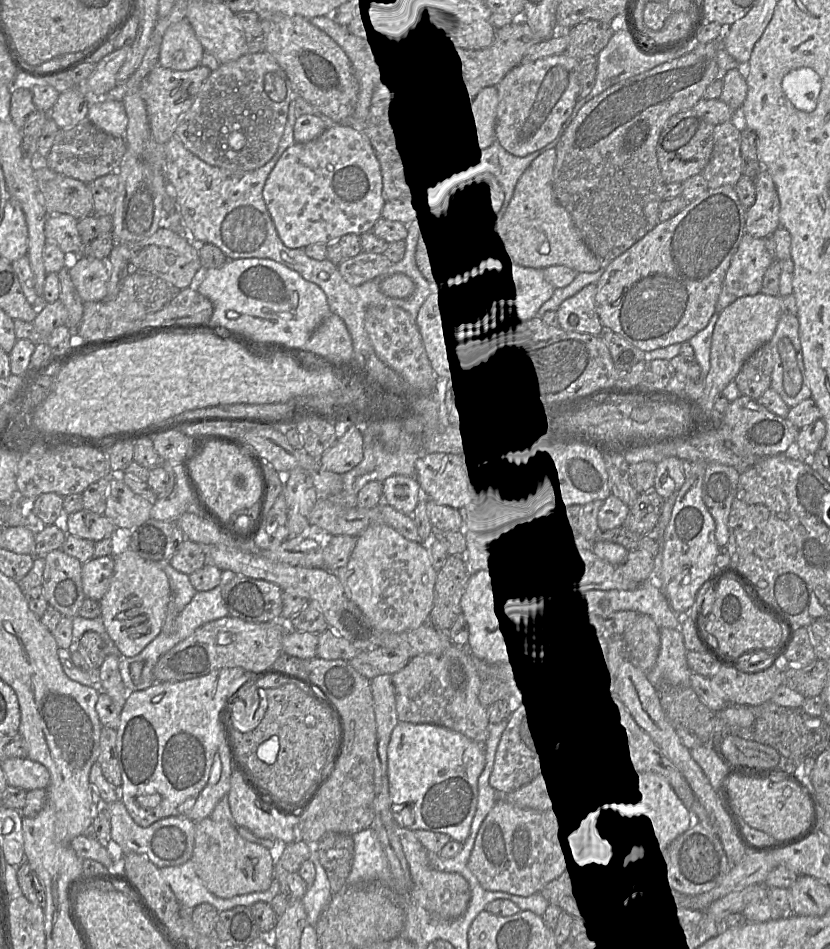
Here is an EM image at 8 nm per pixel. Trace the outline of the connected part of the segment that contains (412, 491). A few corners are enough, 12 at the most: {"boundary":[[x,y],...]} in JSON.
{"boundary":[[414,476],[383,482],[383,501],[411,515],[419,502]]}

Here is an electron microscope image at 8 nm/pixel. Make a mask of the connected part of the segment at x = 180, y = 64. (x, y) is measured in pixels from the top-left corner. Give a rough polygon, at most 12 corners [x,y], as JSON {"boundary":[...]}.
{"boundary":[[187,19],[172,24],[159,65],[188,71],[204,48]]}

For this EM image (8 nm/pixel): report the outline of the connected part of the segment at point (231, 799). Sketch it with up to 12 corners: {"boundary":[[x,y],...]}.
{"boundary":[[233,769],[227,800],[236,826],[284,844],[296,820],[260,802]]}

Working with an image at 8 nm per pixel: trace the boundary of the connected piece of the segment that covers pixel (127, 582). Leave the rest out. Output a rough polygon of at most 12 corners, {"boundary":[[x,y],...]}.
{"boundary":[[130,547],[99,600],[122,656],[161,632],[171,600],[162,564]]}

